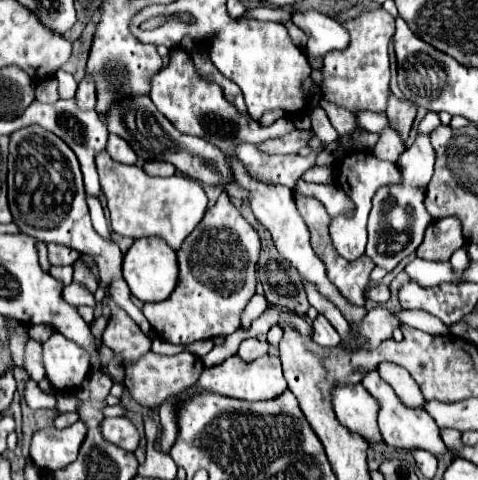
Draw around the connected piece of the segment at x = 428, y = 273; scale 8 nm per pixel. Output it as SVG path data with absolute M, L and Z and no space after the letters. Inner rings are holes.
M421 258L411 260L405 266L409 278L417 280L421 286L437 286L441 282L457 282L457 276L451 272L449 262L427 262Z

